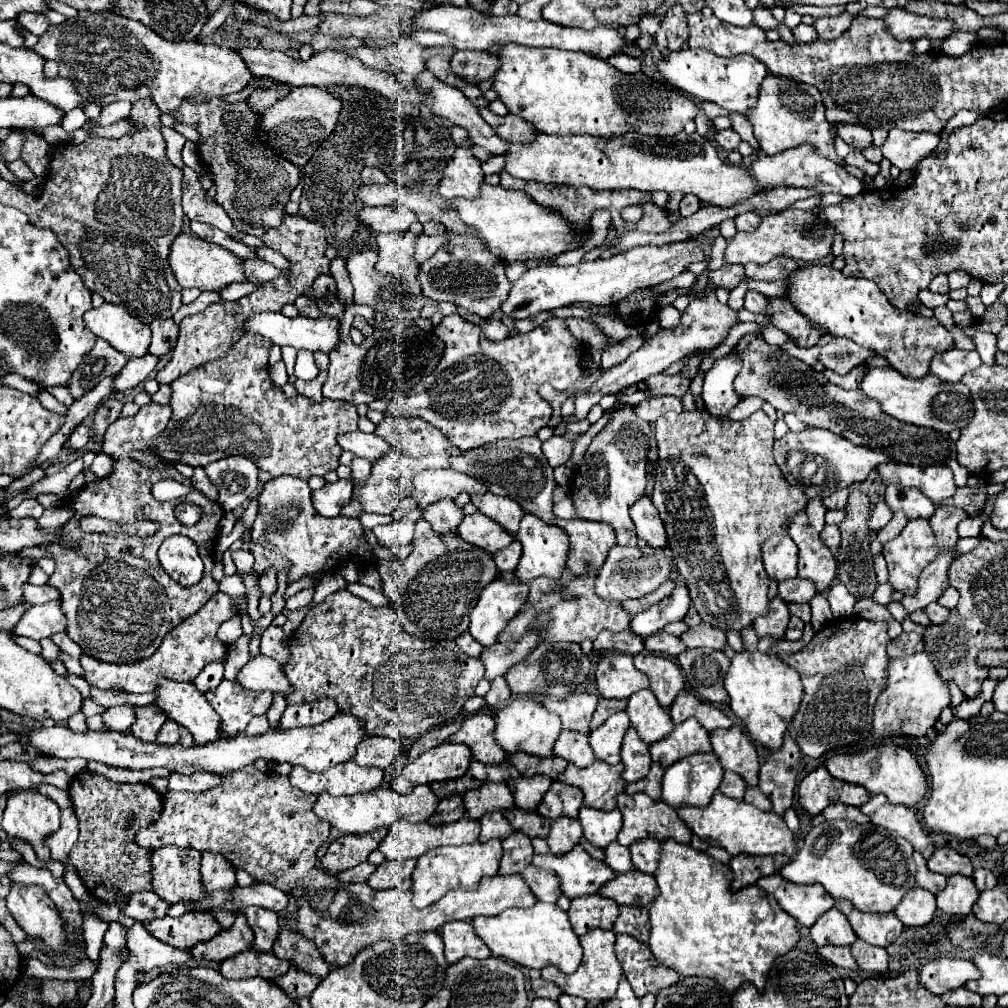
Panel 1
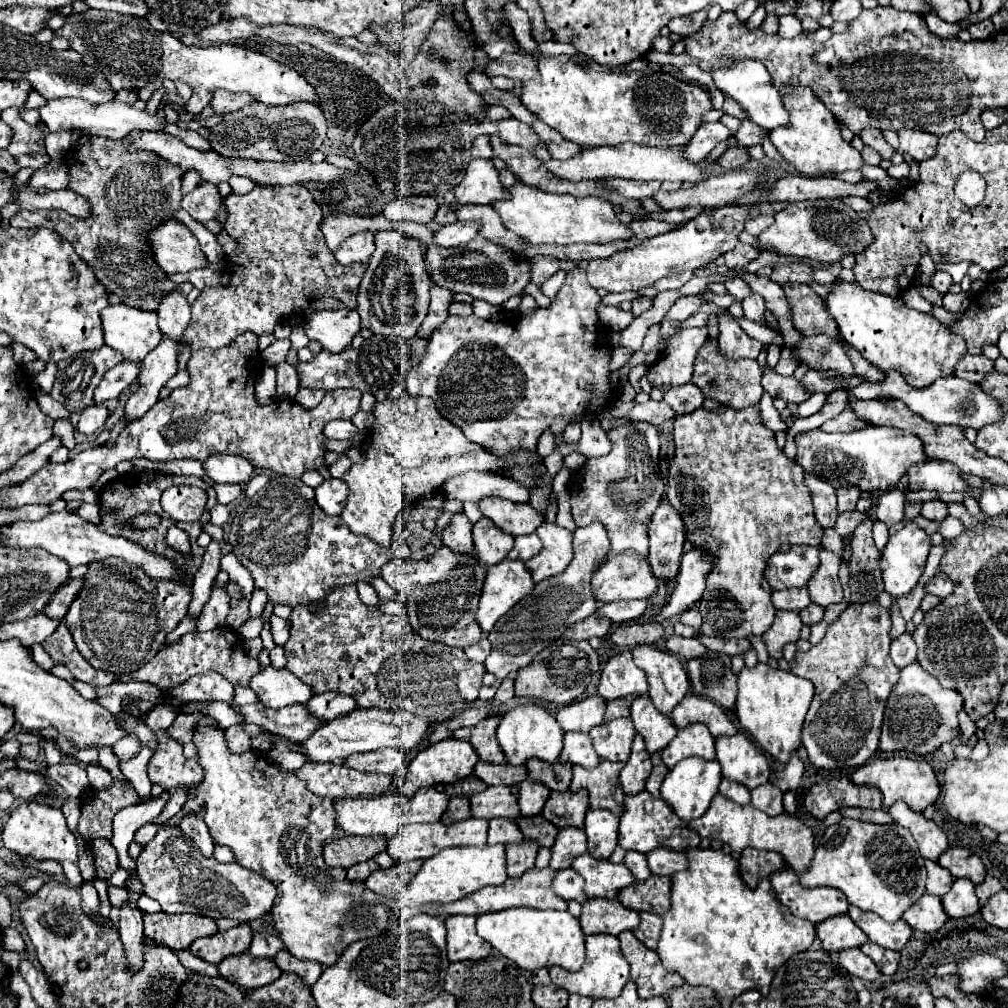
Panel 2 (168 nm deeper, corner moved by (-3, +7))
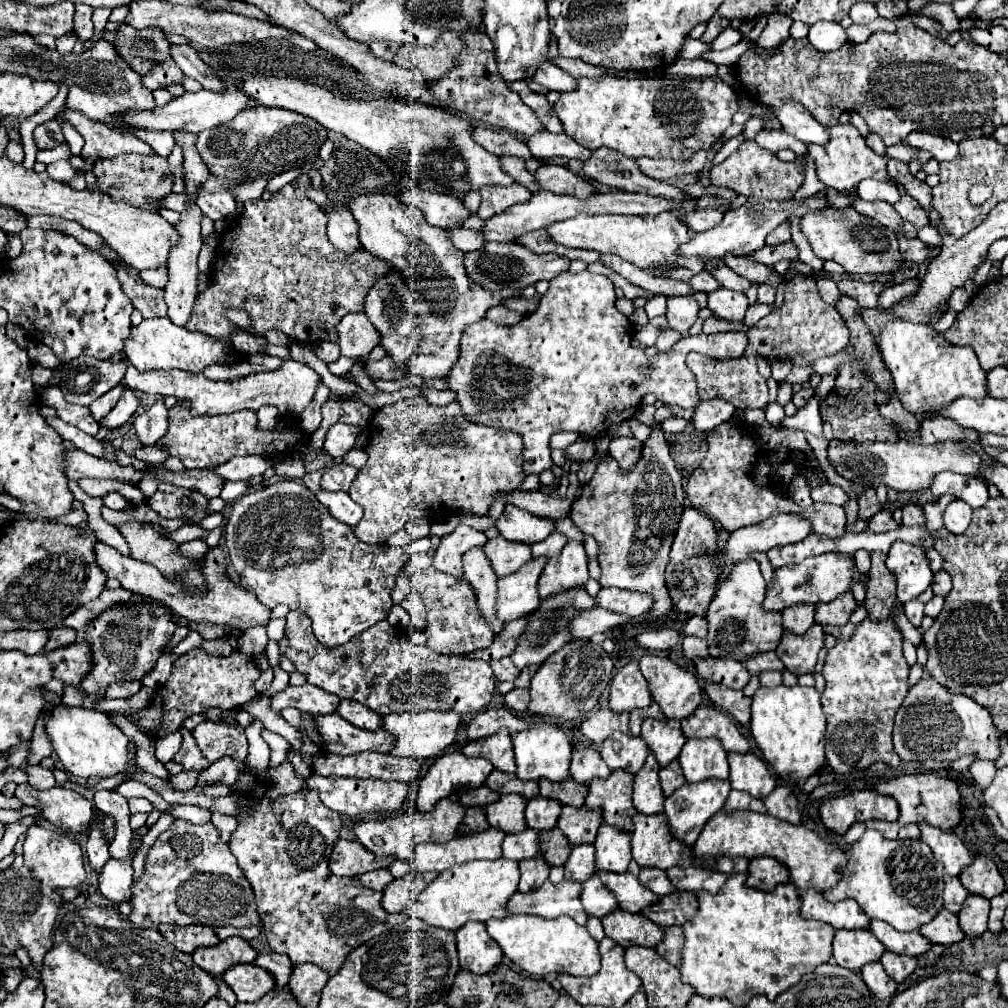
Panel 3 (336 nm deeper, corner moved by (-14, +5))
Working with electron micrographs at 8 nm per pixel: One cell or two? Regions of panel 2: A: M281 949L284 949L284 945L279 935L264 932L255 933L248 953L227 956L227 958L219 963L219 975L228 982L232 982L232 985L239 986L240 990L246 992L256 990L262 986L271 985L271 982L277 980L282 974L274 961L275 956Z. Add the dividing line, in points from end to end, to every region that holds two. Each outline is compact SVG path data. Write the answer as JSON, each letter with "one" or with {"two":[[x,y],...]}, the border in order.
{"A":{"two":[[247,953],[260,957],[273,960]]}}

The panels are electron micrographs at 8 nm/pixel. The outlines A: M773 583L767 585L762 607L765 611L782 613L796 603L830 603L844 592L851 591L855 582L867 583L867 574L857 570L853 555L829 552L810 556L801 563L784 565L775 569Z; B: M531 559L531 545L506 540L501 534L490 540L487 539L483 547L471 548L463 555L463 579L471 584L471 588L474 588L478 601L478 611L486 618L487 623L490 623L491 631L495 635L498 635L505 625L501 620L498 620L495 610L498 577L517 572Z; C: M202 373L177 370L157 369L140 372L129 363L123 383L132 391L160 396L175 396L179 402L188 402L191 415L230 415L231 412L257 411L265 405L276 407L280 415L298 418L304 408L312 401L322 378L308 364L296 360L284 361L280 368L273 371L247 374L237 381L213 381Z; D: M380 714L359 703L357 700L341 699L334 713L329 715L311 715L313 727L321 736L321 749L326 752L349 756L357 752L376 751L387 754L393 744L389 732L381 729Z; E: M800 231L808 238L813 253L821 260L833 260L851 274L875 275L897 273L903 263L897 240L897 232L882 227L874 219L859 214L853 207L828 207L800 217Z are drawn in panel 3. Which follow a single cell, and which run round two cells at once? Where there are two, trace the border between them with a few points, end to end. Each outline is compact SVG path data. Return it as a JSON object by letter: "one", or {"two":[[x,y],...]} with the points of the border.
{"A":"one","B":{"two":[[483,547],[483,552],[497,577]]},"C":"one","D":{"two":[[335,711],[357,727],[371,731],[381,729]]},"E":"one"}

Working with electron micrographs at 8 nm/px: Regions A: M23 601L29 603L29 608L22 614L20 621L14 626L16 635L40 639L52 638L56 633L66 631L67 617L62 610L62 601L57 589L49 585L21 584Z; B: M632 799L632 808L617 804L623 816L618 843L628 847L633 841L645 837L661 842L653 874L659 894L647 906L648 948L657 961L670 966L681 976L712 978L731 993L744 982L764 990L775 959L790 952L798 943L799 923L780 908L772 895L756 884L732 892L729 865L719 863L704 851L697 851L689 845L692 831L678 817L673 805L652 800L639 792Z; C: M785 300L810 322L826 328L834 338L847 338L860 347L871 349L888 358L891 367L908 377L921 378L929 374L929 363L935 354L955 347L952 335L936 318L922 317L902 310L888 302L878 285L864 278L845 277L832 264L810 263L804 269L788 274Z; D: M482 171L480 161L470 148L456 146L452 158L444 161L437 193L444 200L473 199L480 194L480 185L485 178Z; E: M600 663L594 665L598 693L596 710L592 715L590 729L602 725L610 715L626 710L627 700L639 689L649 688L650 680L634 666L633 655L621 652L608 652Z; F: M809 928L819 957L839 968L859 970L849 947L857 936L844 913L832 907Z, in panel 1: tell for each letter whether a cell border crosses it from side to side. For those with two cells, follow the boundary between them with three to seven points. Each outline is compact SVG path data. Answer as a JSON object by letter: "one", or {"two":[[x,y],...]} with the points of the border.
{"A":{"two":[[59,600],[47,600],[29,606]]},"B":{"two":[[660,841],[670,837],[677,842],[688,844]]},"C":"one","D":"one","E":{"two":[[599,697],[624,698],[626,700]]},"F":{"two":[[849,945],[828,943],[816,946]]}}

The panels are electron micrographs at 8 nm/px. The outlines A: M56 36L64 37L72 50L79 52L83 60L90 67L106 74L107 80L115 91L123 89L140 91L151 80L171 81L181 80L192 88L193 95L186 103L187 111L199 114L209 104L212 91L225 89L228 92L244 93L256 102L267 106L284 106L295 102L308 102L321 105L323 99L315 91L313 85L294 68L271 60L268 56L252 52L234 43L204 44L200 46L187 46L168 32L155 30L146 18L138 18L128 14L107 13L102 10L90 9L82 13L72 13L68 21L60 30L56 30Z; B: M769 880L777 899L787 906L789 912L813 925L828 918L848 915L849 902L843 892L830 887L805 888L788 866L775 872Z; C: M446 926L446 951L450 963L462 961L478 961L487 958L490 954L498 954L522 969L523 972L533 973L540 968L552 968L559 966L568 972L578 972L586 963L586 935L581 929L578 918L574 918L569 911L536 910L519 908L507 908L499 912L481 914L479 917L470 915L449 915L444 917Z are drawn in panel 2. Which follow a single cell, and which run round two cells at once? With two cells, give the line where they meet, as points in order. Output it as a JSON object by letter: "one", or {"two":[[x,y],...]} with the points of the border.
{"A":"one","B":"one","C":{"two":[[476,917],[474,919],[475,931],[491,946],[493,951]]}}

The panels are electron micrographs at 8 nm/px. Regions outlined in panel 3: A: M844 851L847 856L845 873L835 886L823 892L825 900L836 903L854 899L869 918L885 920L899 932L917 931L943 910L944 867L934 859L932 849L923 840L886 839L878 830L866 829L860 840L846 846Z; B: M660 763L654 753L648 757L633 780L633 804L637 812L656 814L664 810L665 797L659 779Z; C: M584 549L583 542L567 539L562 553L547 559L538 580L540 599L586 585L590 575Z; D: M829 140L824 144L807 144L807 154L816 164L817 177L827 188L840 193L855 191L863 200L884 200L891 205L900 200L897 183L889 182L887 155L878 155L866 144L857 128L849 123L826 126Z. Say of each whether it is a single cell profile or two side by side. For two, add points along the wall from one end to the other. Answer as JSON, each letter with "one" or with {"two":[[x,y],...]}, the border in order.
{"A":"one","B":"one","C":"one","D":{"two":[[888,181],[864,178],[856,186],[855,190]]}}

